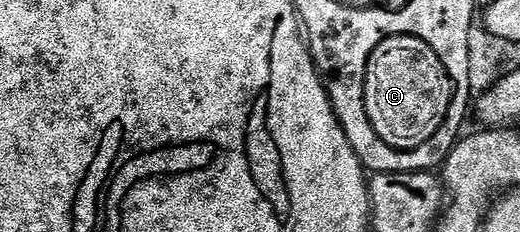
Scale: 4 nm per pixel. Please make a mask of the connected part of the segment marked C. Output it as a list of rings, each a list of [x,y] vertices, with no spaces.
[[[401,34],[385,38],[369,57],[368,68],[365,70],[365,110],[376,134],[398,151],[415,150],[435,135],[446,119],[453,92],[450,71],[444,68],[436,52],[418,37]]]

